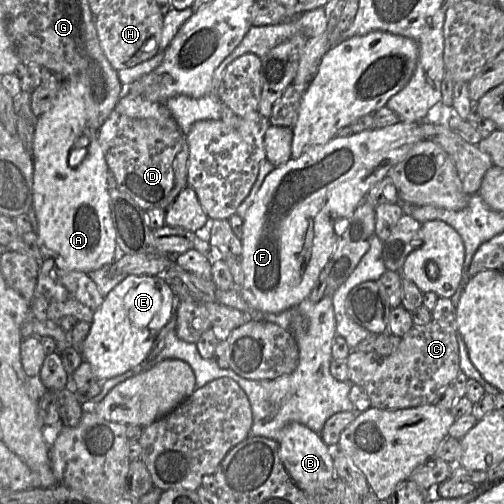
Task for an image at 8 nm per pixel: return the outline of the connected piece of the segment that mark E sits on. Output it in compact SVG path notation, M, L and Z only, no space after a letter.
M128 275L118 283L95 311L89 333L80 350L83 360L91 365L97 380L114 378L147 360L157 335L175 315L176 304L177 299L173 289L161 275Z

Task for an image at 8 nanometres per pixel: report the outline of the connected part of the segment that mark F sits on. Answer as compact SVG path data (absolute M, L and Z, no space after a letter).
M398 121L381 129L372 128L349 136L336 135L324 145L308 148L300 157L290 158L267 175L243 218L243 283L240 291L251 307L262 312L279 313L309 296L357 205L374 184L387 176L390 169L424 139L421 123Z

